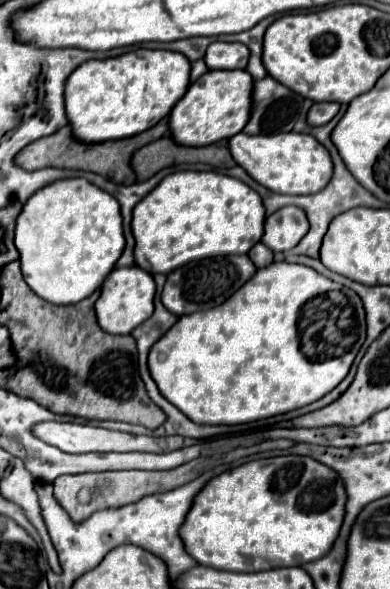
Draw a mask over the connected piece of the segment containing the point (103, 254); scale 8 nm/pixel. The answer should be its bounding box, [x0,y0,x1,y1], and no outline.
[16,179,126,305]

